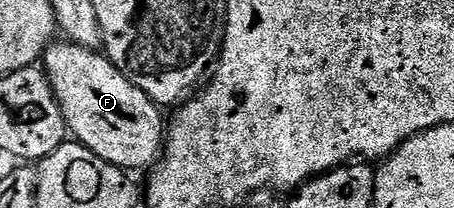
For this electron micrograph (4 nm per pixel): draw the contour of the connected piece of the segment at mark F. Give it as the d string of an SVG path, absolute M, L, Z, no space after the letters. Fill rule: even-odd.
M56 41L44 52L42 70L62 109L65 128L75 142L102 157L102 161L129 172L147 172L161 158L166 138L166 119L160 116L161 108L142 89L126 81L107 55Z

